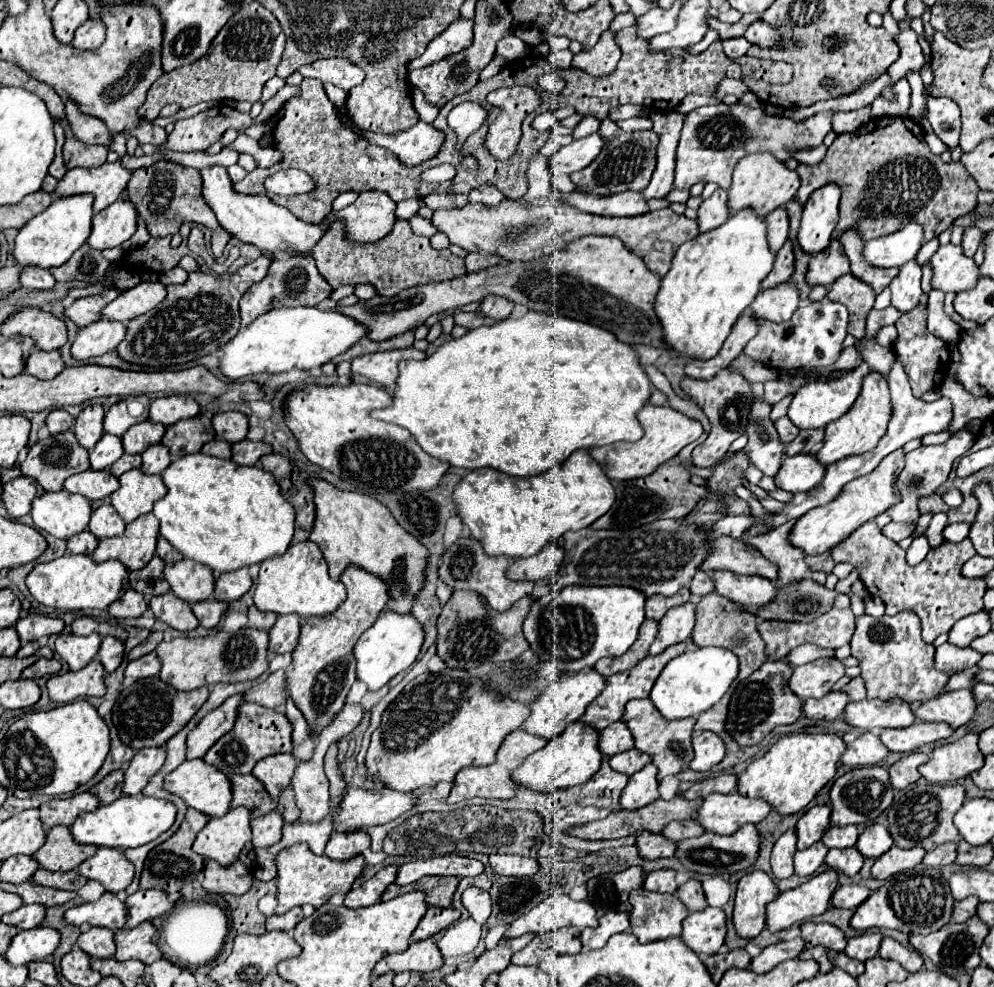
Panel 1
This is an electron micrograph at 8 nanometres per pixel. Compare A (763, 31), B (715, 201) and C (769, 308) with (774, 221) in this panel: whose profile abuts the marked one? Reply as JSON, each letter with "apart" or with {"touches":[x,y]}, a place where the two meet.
{"A":"apart","B":"apart","C":"apart"}

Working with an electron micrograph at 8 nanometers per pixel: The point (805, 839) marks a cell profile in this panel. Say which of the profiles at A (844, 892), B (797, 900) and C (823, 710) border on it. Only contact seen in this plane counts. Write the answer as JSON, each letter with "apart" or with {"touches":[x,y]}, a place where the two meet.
{"A":"apart","B":"apart","C":"apart"}

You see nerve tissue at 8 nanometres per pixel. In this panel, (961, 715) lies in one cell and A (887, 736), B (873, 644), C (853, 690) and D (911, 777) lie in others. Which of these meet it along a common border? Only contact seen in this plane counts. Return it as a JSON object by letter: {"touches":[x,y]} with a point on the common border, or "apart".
{"A":{"touches":[937,721]},"B":{"touches":[932,698]},"C":"apart","D":"apart"}

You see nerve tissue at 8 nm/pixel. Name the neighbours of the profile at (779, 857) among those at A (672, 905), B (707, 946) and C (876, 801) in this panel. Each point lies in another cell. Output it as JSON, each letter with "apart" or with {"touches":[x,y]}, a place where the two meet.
{"A":"apart","B":"apart","C":"apart"}

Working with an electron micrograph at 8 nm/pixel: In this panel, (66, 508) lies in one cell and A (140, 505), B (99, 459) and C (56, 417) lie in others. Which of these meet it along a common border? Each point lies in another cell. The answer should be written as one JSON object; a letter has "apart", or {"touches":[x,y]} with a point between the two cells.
{"A":"apart","B":"apart","C":"apart"}

